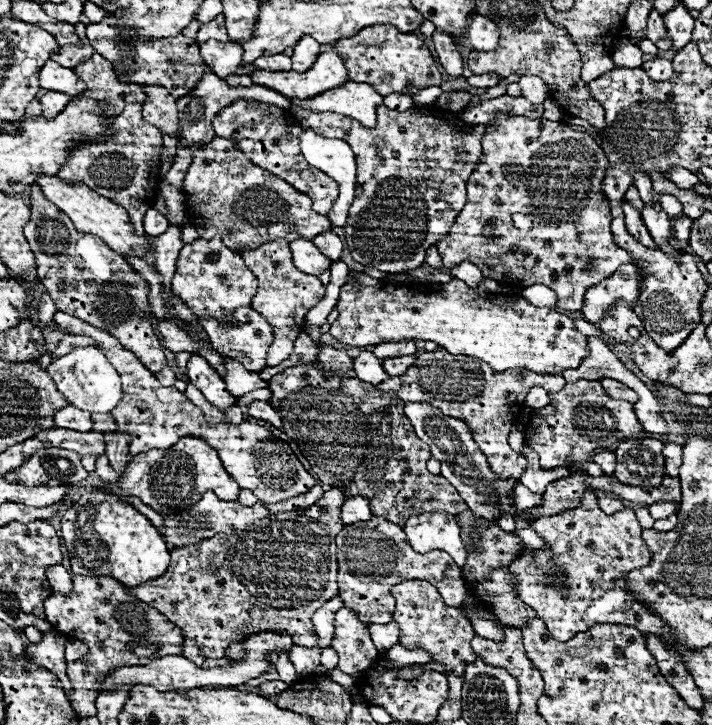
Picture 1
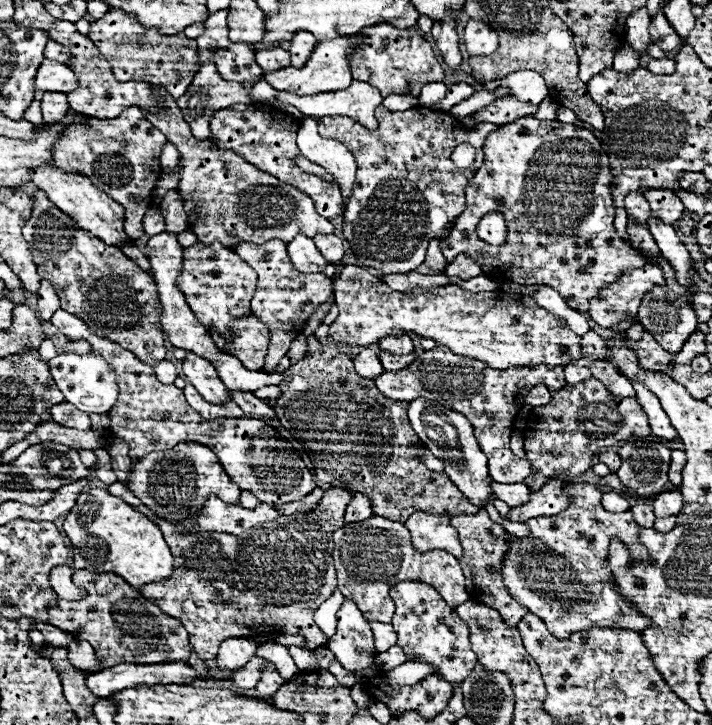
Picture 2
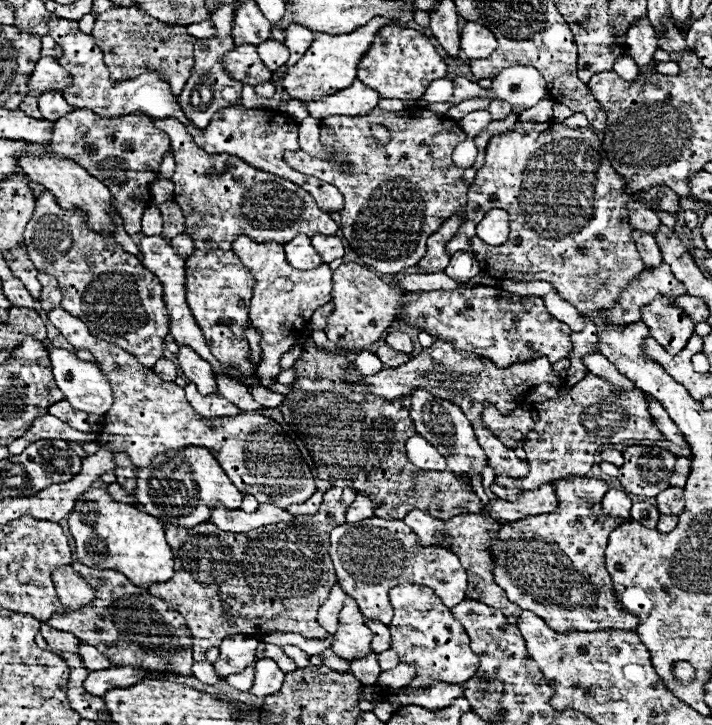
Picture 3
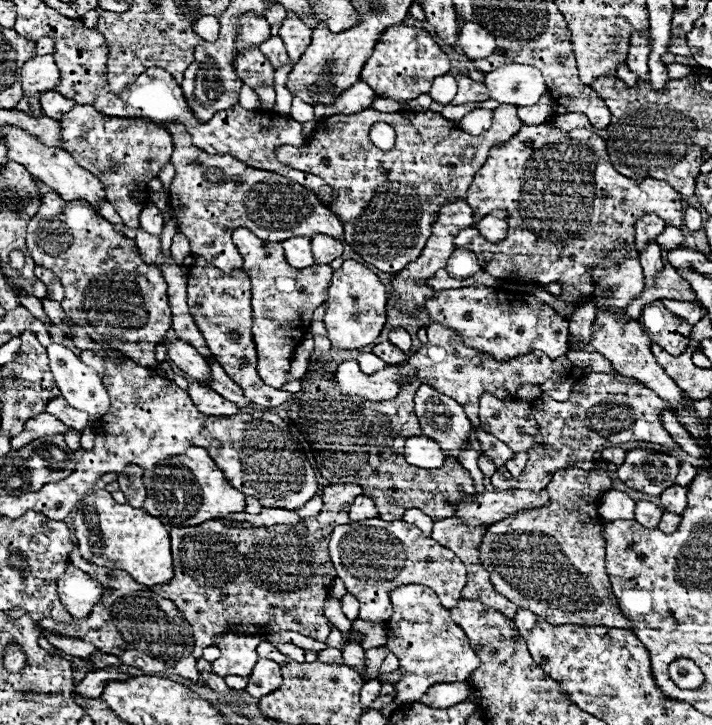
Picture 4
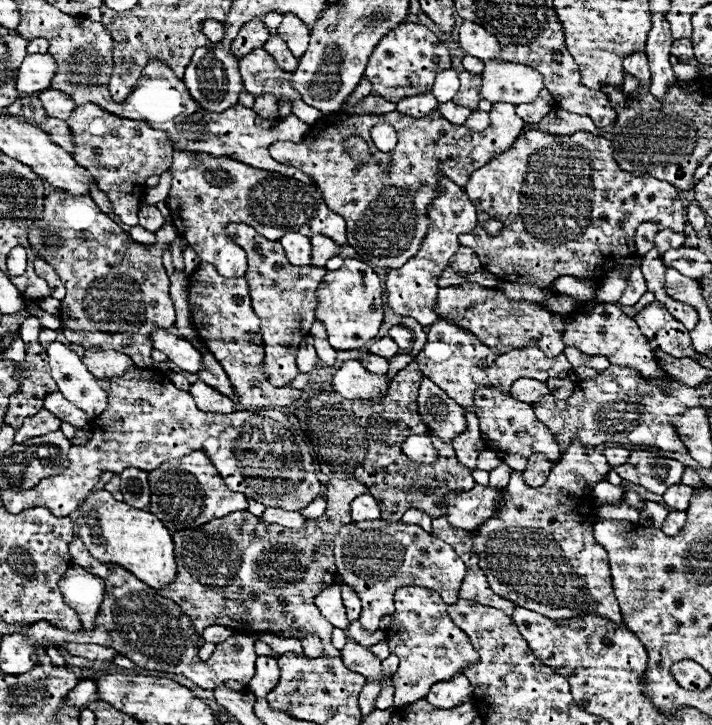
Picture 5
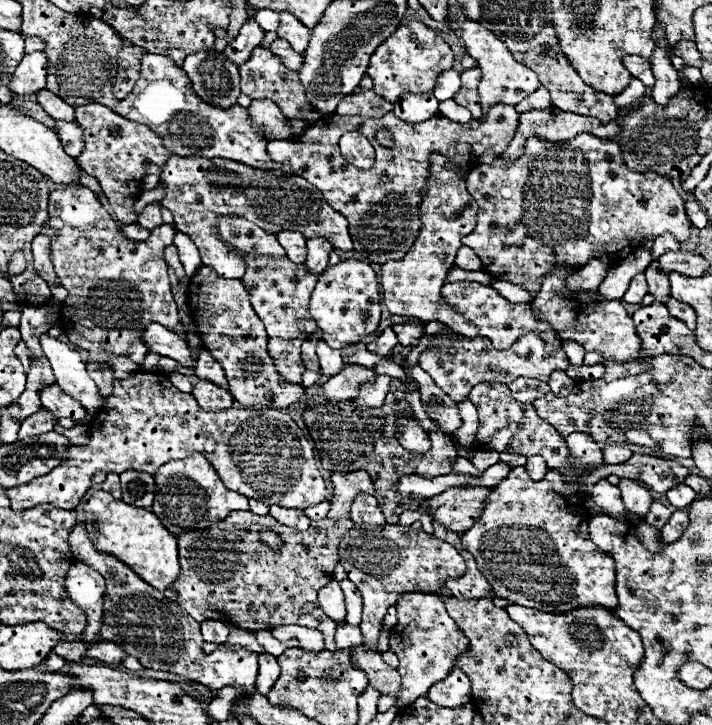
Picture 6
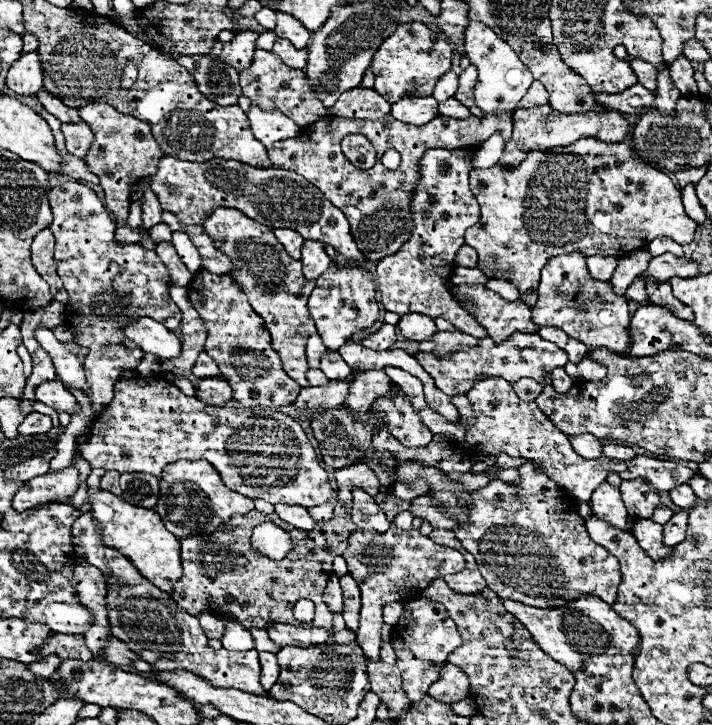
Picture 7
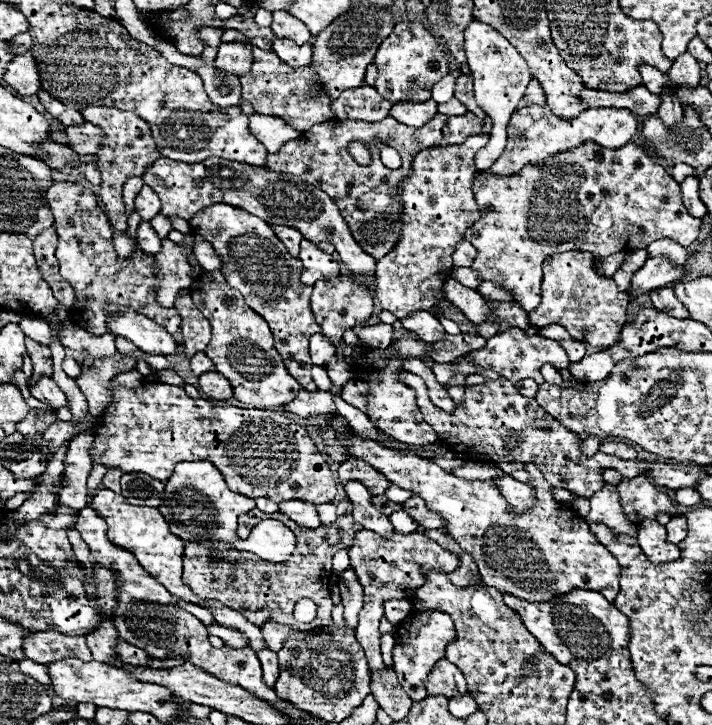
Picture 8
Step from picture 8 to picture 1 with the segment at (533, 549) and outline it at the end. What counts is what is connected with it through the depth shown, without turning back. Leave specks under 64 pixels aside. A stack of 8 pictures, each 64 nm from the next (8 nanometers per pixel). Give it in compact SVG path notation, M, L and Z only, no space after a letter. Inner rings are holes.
M586 492L580 506L574 510L560 512L558 516L550 518L538 518L534 520L532 528L548 540L550 548L548 550L532 550L526 548L524 554L514 560L510 566L512 576L518 580L516 590L518 596L536 610L536 614L546 622L550 634L556 640L572 640L578 632L586 632L586 628L592 628L594 624L630 624L638 628L644 634L654 634L660 636L662 642L672 644L676 636L666 628L666 622L662 622L646 604L642 604L636 596L626 594L626 572L646 566L650 562L650 552L646 548L646 542L642 540L642 526L638 524L634 511L628 507L612 516L604 514L598 508L598 496L594 492Z

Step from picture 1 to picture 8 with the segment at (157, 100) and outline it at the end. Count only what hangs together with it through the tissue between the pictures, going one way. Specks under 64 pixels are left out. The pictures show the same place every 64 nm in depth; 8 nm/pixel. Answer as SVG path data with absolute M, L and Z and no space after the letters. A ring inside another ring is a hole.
M162 156L148 168L142 180L160 196L160 214L176 214L184 220L192 220L198 212L202 212L202 208L208 208L210 204L230 204L258 216L260 220L266 220L270 226L294 226L306 240L314 244L330 242L336 246L336 252L340 254L342 262L348 264L350 272L364 276L366 282L370 282L374 276L376 260L366 254L352 238L338 206L320 188L306 184L306 180L298 176L270 172L268 168L250 168L250 164L238 164L222 158L186 164ZM203 238L195 239L193 252L202 266L204 272L216 272L222 268L222 260L220 256L214 252L212 246L206 246L206 240Z

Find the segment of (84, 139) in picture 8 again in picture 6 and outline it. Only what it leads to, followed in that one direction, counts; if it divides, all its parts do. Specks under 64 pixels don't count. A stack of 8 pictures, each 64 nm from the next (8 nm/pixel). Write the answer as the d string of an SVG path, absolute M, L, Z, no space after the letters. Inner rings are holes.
M56 120L56 126L54 126L54 132L58 134L62 146L64 146L64 152L72 158L76 158L82 148L84 148L84 140L82 140L82 128L74 122L64 122L64 120Z

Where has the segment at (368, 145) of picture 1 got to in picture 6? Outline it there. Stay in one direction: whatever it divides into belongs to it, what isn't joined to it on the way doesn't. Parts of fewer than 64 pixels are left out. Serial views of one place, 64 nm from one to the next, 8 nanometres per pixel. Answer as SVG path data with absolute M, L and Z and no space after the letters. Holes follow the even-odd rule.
M498 104L498 108L490 108L484 124L476 120L468 124L456 124L446 120L444 116L432 116L426 122L406 122L396 118L392 112L382 116L382 120L362 120L362 116L338 116L324 114L318 122L310 124L304 134L312 138L294 138L294 140L272 140L268 142L268 154L274 162L288 164L298 176L306 178L314 184L326 198L326 202L342 212L350 224L350 238L354 242L354 250L360 252L368 262L382 266L386 260L400 260L410 252L418 232L422 228L418 208L422 204L422 196L426 194L426 180L430 178L430 152L442 152L450 156L458 170L464 170L464 176L480 164L480 156L486 150L494 154L502 154L506 144L514 138L518 128L518 112L514 106ZM378 128L388 128L394 136L394 148L382 148L374 140ZM344 132L360 132L364 134L374 150L376 164L370 170L362 170L346 162L338 150L338 138Z

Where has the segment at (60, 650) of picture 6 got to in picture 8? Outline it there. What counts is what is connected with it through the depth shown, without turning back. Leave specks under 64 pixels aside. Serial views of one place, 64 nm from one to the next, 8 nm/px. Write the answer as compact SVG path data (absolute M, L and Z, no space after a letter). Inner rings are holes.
M56 630L30 634L24 642L24 654L38 664L50 664L50 660L60 660L66 656L92 660L84 636L64 636Z

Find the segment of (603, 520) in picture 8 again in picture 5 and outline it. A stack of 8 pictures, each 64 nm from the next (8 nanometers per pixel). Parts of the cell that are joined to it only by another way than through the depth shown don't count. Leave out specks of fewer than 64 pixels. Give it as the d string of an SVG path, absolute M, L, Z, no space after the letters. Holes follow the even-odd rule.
M600 482L600 484L596 484L594 486L594 492L592 492L592 496L594 496L594 502L596 504L614 504L614 502L618 502L620 498L622 498L622 490L618 488L618 486L614 486L614 484L610 484L610 482Z

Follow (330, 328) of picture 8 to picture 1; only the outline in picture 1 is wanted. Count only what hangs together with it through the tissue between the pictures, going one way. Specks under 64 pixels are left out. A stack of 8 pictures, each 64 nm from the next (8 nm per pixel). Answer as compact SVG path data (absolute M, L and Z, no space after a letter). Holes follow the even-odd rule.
M350 272L348 282L340 288L340 298L336 304L340 316L332 324L332 336L338 342L364 348L382 342L402 342L402 340L432 340L450 354L462 354L480 358L494 370L504 372L510 368L528 368L542 374L558 374L566 368L578 368L588 354L588 340L574 328L574 320L552 310L528 304L520 296L504 296L494 292L480 292L468 288L462 280L452 278L446 284L394 284L388 280L376 280L364 272Z

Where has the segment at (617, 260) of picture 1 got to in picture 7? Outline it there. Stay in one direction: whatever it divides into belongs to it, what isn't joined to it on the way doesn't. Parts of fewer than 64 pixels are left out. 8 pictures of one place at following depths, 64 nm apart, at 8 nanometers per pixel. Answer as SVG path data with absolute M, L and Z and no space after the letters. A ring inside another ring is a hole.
M586 138L586 140L578 140L566 148L550 148L550 152L542 152L542 148L534 148L534 152L530 152L530 156L526 156L526 160L518 166L518 168L502 168L502 166L494 166L494 168L474 168L470 172L470 190L476 196L476 200L480 202L480 222L474 224L464 240L466 244L470 244L476 252L478 252L478 268L488 276L488 278L498 278L498 280L508 280L512 284L518 286L522 300L528 306L536 304L538 298L538 282L540 282L542 268L548 264L550 258L560 256L560 254L570 254L570 252L582 252L584 256L626 256L626 252L638 250L638 248L646 248L654 238L658 236L670 236L674 238L674 242L678 244L690 244L696 232L696 222L690 220L684 212L682 206L682 198L680 198L680 190L674 186L674 182L660 170L650 168L648 164L644 164L642 160L632 156L632 148L628 144L602 144L600 140L594 138ZM636 278L634 284L630 284L630 288L626 290L626 298L632 302L642 302L646 300L646 284L642 278Z

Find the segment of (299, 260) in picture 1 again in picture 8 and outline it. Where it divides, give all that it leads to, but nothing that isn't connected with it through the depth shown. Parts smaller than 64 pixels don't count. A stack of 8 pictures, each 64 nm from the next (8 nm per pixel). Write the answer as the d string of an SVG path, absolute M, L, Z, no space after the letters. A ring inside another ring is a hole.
M272 226L276 236L282 240L282 244L288 248L288 252L298 258L300 252L300 242L302 242L302 234L296 228L288 228L288 226Z

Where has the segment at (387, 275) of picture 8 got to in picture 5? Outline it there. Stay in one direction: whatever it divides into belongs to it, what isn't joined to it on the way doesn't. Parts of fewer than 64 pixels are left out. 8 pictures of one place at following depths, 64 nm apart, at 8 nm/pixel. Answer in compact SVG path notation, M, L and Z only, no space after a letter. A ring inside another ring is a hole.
M440 176L440 184L442 184L442 196L436 198L428 208L430 226L428 226L428 234L422 242L418 256L410 258L398 270L388 270L388 276L386 276L388 306L400 316L414 318L420 326L430 326L436 320L440 320L440 316L432 312L432 306L434 306L436 296L438 296L436 280L438 280L440 272L450 264L450 258L454 256L454 252L458 252L458 246L460 246L458 236L474 230L478 224L474 204L468 200L466 192L462 188L458 188L446 176Z

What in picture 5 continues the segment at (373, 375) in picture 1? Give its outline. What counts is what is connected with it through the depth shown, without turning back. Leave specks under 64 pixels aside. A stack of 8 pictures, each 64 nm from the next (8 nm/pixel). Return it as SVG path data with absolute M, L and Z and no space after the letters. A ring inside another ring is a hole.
M366 354L360 358L360 362L368 372L374 372L374 374L386 374L388 372L388 360L382 360L380 356Z

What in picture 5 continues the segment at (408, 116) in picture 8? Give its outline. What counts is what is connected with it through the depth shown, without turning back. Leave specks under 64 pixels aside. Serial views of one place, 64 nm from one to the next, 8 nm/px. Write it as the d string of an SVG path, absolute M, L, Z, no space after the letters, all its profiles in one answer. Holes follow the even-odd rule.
M422 94L422 96L410 96L398 102L398 112L400 114L408 114L408 116L426 116L430 112L434 112L438 106L438 102L434 100L434 96Z

